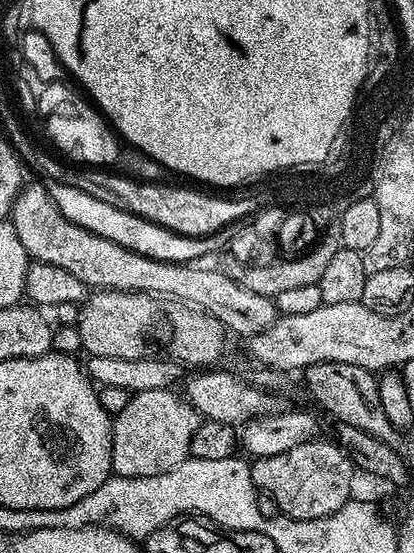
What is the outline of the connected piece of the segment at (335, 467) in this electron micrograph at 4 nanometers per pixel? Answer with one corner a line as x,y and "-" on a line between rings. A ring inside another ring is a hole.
316,439
301,443
301,447
293,447
293,451
281,451
281,455
256,457
250,462
251,482
259,493
269,495
277,503
279,513
284,517
292,517
298,521
305,519
321,519
325,515
333,515
345,502
352,500
351,469
353,462
334,440

